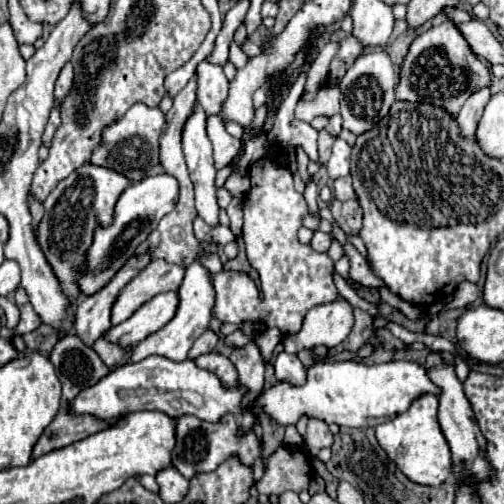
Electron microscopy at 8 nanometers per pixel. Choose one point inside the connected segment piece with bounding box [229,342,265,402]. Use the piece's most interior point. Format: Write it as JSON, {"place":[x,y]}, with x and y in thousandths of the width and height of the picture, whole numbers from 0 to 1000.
{"place":[492,714]}

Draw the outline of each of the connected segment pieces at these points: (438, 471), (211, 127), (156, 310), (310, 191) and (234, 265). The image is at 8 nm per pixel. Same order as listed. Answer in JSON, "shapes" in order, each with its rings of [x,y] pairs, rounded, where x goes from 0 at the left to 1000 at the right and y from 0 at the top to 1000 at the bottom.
{"shapes":[[[[835,782],[823,790],[804,821],[756,841],[744,849],[752,885],[772,901],[772,909],[788,921],[788,929],[819,956],[843,964],[871,964],[879,960],[895,933],[895,897],[867,837],[867,786],[863,782]]],[[[411,230],[411,270],[427,298],[427,333],[442,333],[478,306],[478,278],[446,258],[446,242],[435,230]]],[[[323,579],[288,599],[260,631],[248,639],[220,647],[208,659],[212,679],[228,679],[240,690],[268,687],[288,675],[296,663],[312,659],[335,631],[343,631],[343,615],[351,615],[351,579]]],[[[613,353],[609,369],[605,369],[605,381],[601,381],[605,397],[613,401],[613,413],[617,413],[617,425],[629,425],[629,389],[633,389],[633,377],[629,377],[629,365],[621,353]]],[[[478,468],[468,470],[468,478],[474,486],[474,502],[470,504],[470,512],[466,516],[454,516],[450,524],[446,524],[446,536],[474,536],[474,540],[486,540],[510,567],[518,563],[518,556],[514,556],[514,544],[510,544],[510,536],[506,532],[498,532],[498,524],[494,524],[494,516],[490,516],[484,478]]]]}

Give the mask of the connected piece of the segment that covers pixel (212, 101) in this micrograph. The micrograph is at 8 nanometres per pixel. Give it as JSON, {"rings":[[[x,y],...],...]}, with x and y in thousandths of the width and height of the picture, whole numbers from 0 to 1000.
{"rings":[[[403,119],[391,131],[391,147],[395,147],[391,202],[403,210],[407,226],[435,226],[454,187],[454,163],[442,147],[442,135]]]}

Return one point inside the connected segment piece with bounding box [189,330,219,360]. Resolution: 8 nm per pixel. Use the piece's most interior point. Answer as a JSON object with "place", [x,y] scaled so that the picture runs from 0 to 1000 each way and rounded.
{"place":[409,681]}

